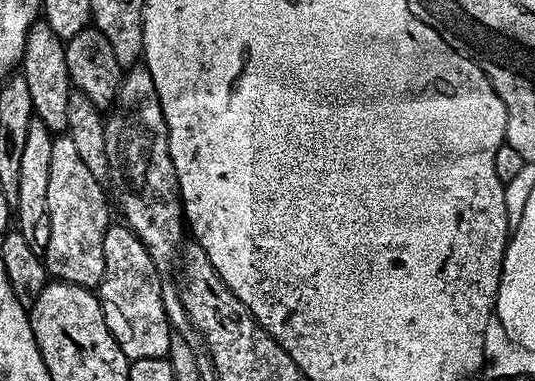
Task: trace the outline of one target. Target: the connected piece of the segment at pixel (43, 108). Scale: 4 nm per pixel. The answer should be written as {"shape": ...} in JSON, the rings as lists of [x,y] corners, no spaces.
{"shape":[[[44,20],[30,25],[20,63],[20,73],[28,83],[32,96],[34,117],[39,118],[51,132],[65,131],[68,124],[68,96],[72,93],[72,83],[66,59],[66,43]]]}

